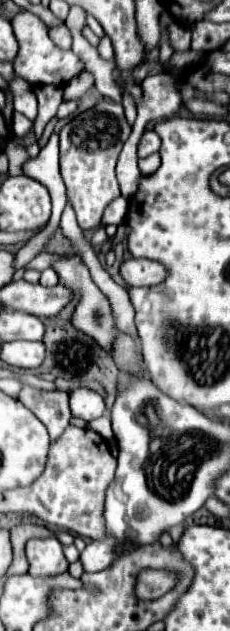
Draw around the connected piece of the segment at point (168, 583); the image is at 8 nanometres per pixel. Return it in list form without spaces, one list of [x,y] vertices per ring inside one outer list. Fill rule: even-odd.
[[[145,571],[137,577],[135,591],[141,599],[157,599],[175,585],[175,579],[167,571]]]

